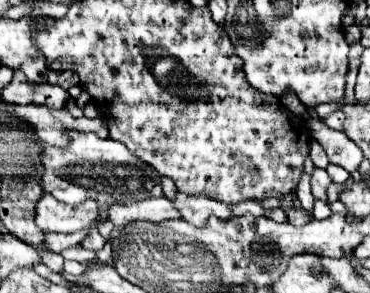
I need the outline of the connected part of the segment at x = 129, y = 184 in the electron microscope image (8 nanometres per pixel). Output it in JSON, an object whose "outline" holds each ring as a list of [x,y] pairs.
{"outline":[[[94,132],[72,136],[72,144],[68,150],[46,146],[44,168],[46,170],[40,176],[44,192],[72,206],[88,198],[96,200],[100,206],[128,206],[150,196],[164,196],[160,174],[156,172],[156,168],[152,168],[144,160],[138,160],[138,156],[134,156],[122,142],[112,138],[100,138]]]}

